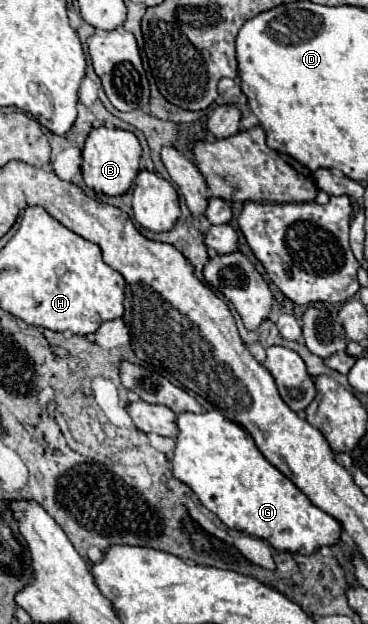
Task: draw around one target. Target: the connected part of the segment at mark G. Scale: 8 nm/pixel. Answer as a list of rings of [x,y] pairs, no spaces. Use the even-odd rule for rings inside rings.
[[[217,409],[205,411],[205,413],[179,413],[177,415],[177,437],[175,437],[175,449],[173,455],[169,457],[171,463],[171,473],[177,481],[185,483],[187,487],[193,489],[197,499],[211,511],[215,513],[225,527],[247,533],[259,539],[269,541],[275,549],[281,551],[291,551],[291,553],[301,553],[309,555],[321,545],[333,545],[339,541],[341,535],[341,525],[333,521],[331,515],[315,507],[307,497],[295,486],[295,484],[275,468],[255,447],[251,435],[237,423],[225,419]]]

